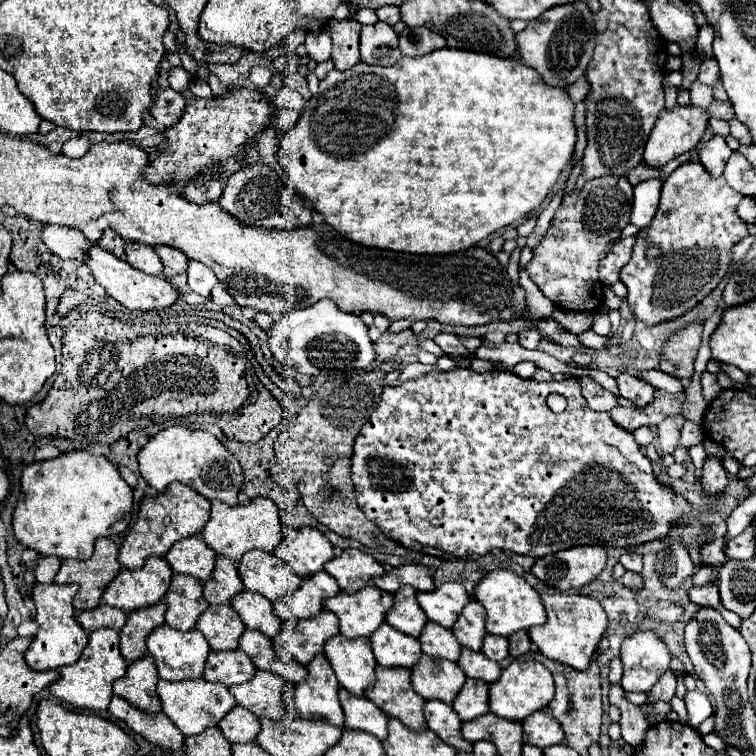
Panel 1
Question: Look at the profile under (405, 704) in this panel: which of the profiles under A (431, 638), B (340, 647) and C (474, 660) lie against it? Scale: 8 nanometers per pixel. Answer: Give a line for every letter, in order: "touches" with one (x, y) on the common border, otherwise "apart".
A: apart
B: touches (374, 680)
C: apart

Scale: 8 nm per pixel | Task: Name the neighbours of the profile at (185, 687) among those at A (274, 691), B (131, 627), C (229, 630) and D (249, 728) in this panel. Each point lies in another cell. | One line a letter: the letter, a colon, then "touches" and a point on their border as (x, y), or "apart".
A: touches (232, 695)
B: apart
C: apart
D: touches (225, 715)

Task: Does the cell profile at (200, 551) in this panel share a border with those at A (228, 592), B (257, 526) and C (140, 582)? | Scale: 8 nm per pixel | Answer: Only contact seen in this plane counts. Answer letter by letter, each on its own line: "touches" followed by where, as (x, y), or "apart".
A: touches (212, 569)
B: touches (208, 545)
C: touches (168, 564)

